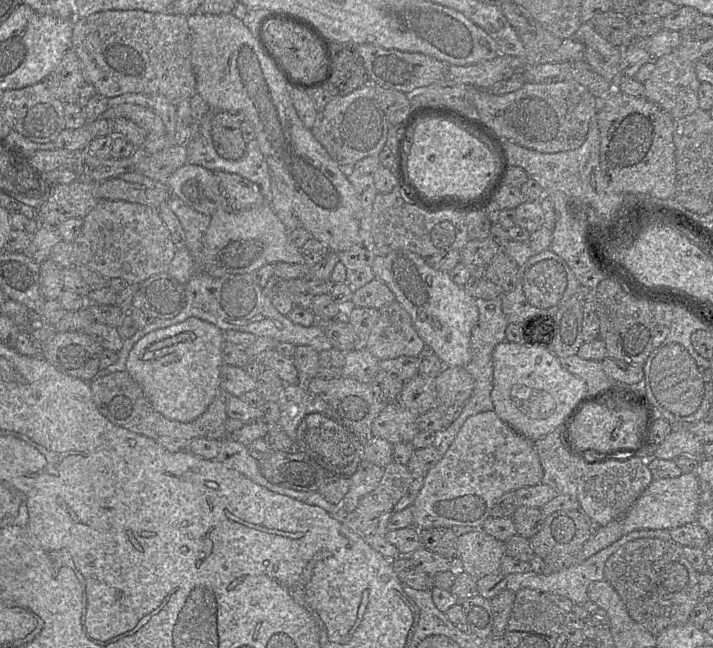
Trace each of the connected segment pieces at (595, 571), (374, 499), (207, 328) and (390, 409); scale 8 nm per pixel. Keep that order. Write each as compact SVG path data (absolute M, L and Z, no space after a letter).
M665 529L634 530L622 536L618 541L612 543L608 547L590 556L582 563L576 563L575 565L572 565L568 568L559 571L553 571L551 574L543 575L543 574L537 574L533 571L529 571L525 573L513 573L506 575L506 589L516 593L520 589L531 588L545 594L564 596L570 599L575 605L583 605L589 600L587 594L588 586L592 582L605 580L605 564L608 558L614 552L616 552L622 545L638 538L658 538L666 541L671 541L670 530L665 530Z
M392 461L384 467L383 477L378 486L347 514L344 525L360 537L374 534L380 517L393 511L397 502L409 490L413 480L414 477L406 465Z
M190 317L142 337L131 349L125 371L142 387L155 411L170 420L192 422L220 392L224 341L224 332L217 326Z
M398 401L386 404L373 422L372 435L385 439L393 445L409 443L420 431L419 416Z

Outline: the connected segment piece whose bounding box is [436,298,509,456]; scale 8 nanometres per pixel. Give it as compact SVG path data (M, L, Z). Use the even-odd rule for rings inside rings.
M501 298L490 300L476 299L476 305L479 312L479 318L471 333L471 360L465 367L473 378L474 389L472 395L464 404L458 418L439 434L436 446L440 456L446 454L459 430L470 416L494 410L491 399L491 392L493 390L493 351L498 344L506 341L506 328L509 323L502 311Z

